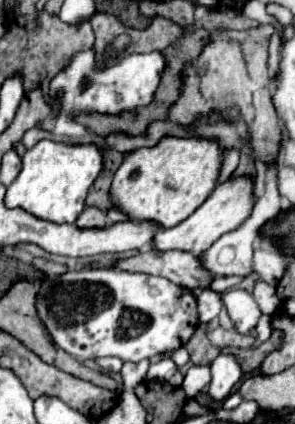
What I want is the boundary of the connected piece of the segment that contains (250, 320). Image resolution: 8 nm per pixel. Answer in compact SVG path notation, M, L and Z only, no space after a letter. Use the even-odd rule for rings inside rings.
M232 288L232 290L224 292L222 302L228 310L230 320L234 322L236 332L240 332L240 334L248 334L256 326L260 314L262 314L256 298L250 292L240 290L240 288Z

